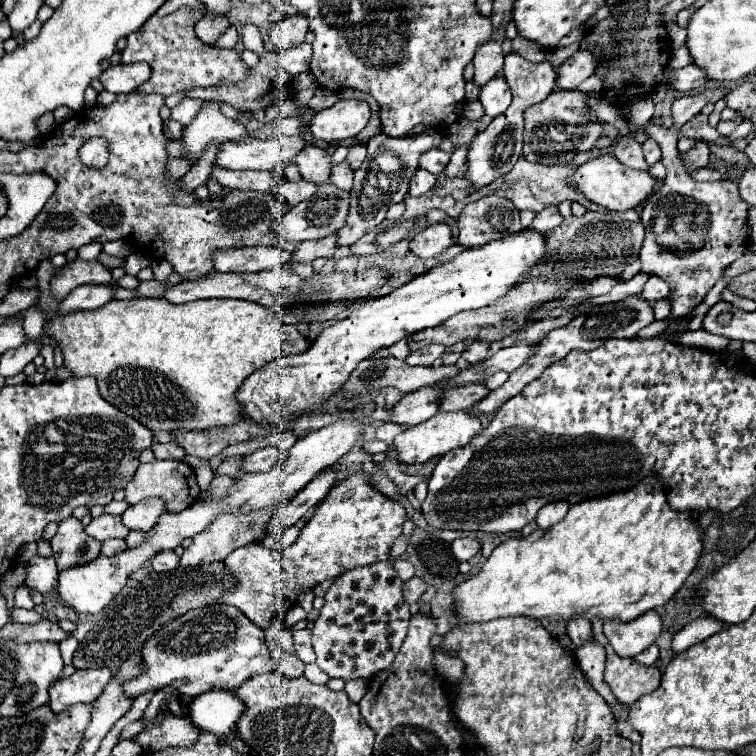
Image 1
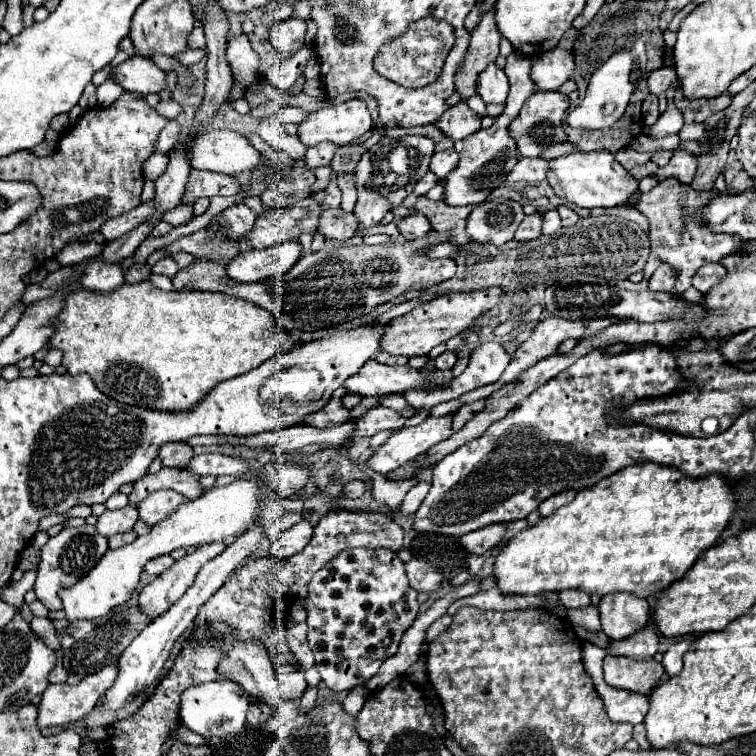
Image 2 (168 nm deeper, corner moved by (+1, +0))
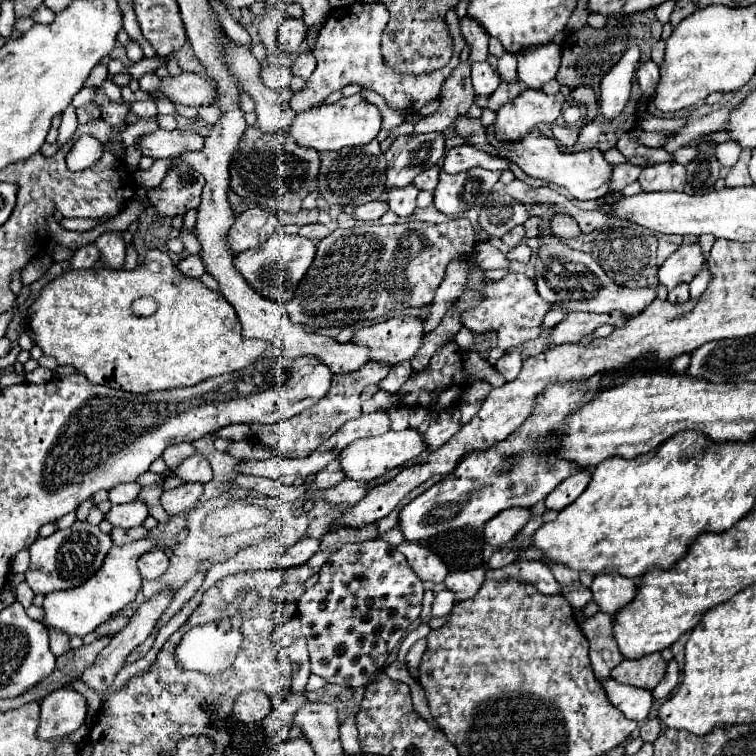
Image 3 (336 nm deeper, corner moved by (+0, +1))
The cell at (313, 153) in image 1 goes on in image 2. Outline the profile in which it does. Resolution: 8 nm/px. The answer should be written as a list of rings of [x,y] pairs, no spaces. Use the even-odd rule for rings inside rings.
[[[268,116],[260,122],[258,134],[272,148],[286,152],[294,160],[304,160],[308,148],[306,144],[302,144],[296,124],[284,124],[276,116]]]

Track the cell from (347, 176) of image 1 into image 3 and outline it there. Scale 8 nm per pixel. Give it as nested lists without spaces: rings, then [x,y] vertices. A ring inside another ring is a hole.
[[[377,199],[377,201],[371,201],[367,205],[361,205],[361,207],[355,207],[355,213],[353,217],[357,221],[379,221],[379,217],[387,211],[387,201],[385,199]]]

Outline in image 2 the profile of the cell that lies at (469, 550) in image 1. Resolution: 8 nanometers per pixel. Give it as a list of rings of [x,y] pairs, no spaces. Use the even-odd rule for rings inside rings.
[[[494,524],[494,526],[486,526],[482,530],[474,530],[466,536],[462,536],[460,540],[462,540],[462,546],[470,554],[484,554],[500,544],[504,530],[506,530],[506,524]]]

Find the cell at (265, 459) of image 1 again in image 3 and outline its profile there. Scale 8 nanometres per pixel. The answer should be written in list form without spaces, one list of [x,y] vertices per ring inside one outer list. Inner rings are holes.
[[[191,455],[179,467],[173,471],[175,477],[179,477],[185,483],[209,483],[213,479],[213,471],[209,461],[203,455]]]

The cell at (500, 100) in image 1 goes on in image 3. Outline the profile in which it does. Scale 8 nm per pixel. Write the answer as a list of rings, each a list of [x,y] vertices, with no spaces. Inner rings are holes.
[[[471,63],[471,81],[477,95],[491,95],[501,83],[489,63]]]

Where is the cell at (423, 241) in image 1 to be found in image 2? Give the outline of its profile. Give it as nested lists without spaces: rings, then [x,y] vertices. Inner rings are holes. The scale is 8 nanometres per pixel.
[[[414,214],[414,216],[406,216],[398,222],[398,230],[406,240],[416,240],[422,236],[428,236],[432,232],[430,228],[430,220],[426,220],[426,216],[422,214]]]

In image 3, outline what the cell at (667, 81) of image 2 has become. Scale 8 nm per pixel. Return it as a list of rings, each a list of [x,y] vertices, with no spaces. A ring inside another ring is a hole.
[[[651,59],[645,61],[645,63],[641,63],[639,69],[637,69],[637,73],[635,73],[635,77],[637,77],[637,83],[639,83],[643,95],[651,97],[653,95],[651,91],[655,89],[655,85],[659,81],[659,69],[657,69],[657,65]]]

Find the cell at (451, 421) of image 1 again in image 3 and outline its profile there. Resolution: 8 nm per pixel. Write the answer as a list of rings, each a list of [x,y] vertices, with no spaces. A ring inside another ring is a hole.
[[[405,429],[405,431],[387,431],[379,437],[371,437],[371,439],[359,439],[355,443],[351,443],[349,447],[345,447],[339,455],[339,465],[343,469],[343,473],[355,481],[371,481],[375,477],[385,475],[389,469],[393,467],[401,467],[403,463],[407,463],[409,459],[421,455],[427,449],[427,445],[423,443],[419,431],[415,429]]]

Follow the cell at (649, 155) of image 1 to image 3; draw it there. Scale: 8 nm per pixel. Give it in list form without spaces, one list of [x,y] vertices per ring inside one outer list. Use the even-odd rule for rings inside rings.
[[[683,147],[683,149],[675,151],[673,155],[675,155],[675,161],[677,161],[677,163],[681,163],[681,165],[687,165],[687,163],[695,161],[697,153],[699,153],[699,151],[697,151],[697,147]]]

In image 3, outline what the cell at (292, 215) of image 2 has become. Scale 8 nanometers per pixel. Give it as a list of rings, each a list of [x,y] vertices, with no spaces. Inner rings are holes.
[[[251,207],[245,209],[235,217],[235,223],[229,229],[227,243],[229,251],[235,255],[253,247],[259,247],[259,243],[265,241],[265,237],[273,235],[279,225],[277,215],[269,215],[267,209],[261,207]]]

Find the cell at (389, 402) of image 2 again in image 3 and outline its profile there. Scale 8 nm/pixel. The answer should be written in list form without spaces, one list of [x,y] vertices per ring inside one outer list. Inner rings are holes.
[[[393,406],[389,410],[391,430],[401,431],[409,428],[409,409],[401,406]]]

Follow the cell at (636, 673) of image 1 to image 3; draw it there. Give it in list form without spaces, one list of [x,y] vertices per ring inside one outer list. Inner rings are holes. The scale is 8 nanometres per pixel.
[[[651,653],[635,661],[625,659],[619,667],[611,671],[611,677],[615,677],[617,683],[635,685],[651,691],[663,679],[665,671],[667,671],[667,661],[661,657],[661,653]]]

